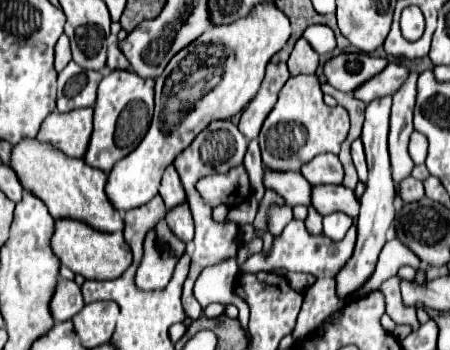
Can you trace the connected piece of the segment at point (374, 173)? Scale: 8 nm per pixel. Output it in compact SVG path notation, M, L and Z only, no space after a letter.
M379 98L367 104L365 110L365 124L363 124L363 146L367 154L367 166L369 166L369 178L365 194L361 196L361 214L357 220L357 244L351 260L347 266L341 268L341 272L335 276L337 280L337 294L341 298L347 298L351 292L355 292L375 270L377 256L387 242L385 232L393 224L395 218L395 184L391 180L389 170L389 158L387 158L387 132L389 132L389 110L391 110L391 98Z

